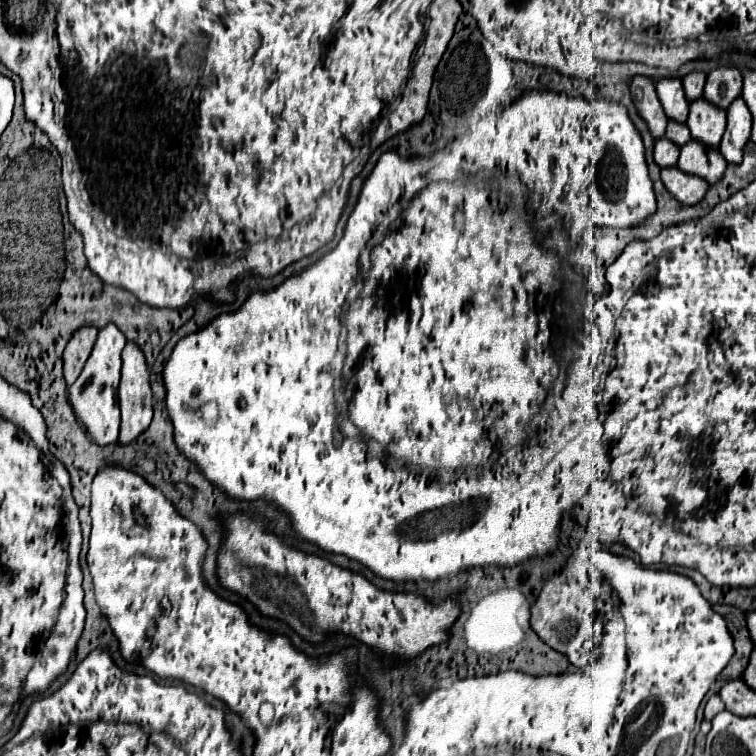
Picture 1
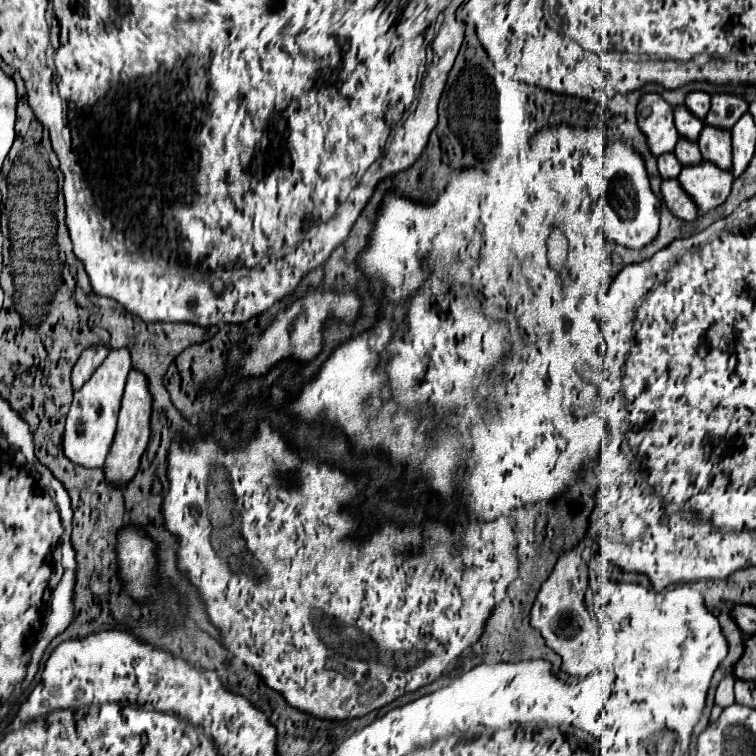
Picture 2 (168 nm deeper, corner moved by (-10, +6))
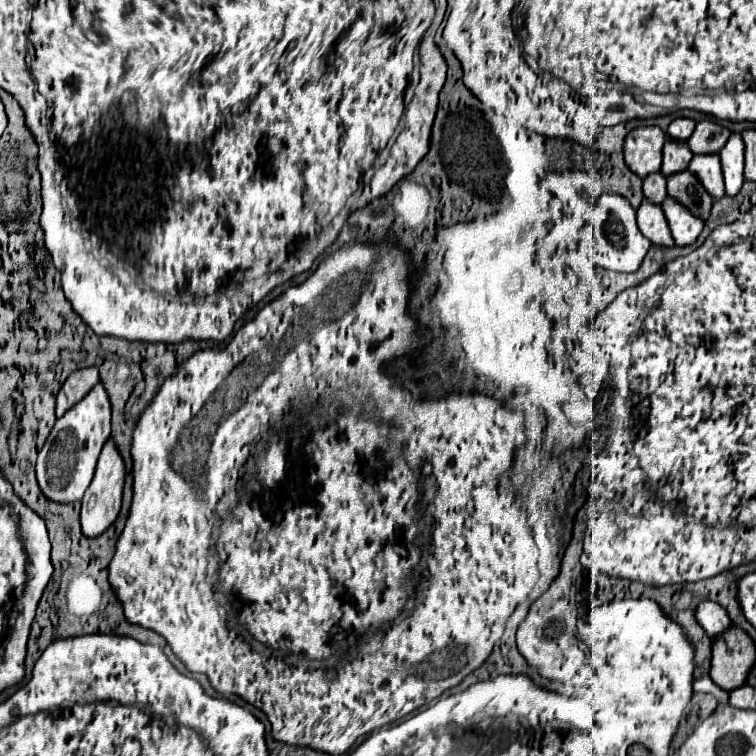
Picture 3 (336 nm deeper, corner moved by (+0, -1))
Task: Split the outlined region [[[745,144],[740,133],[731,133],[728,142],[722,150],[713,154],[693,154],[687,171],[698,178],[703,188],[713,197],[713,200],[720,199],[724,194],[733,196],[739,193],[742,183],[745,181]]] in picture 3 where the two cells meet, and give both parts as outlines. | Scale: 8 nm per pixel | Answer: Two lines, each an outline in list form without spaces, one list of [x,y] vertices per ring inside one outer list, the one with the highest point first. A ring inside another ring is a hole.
[[[731,133],[728,142],[717,155],[721,159],[725,194],[737,195],[745,181],[745,144],[740,133]]]
[[[717,153],[693,154],[687,171],[698,178],[713,200],[720,199],[725,194],[721,159]]]

